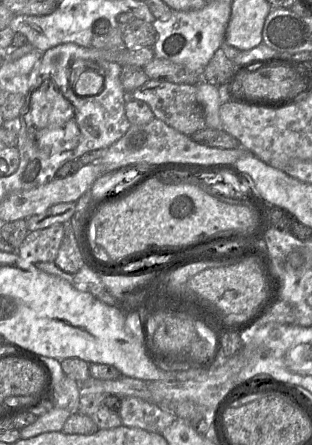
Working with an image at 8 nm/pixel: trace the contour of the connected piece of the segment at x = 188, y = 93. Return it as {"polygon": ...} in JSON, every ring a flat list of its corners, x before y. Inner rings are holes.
{"polygon":[[150,79,128,94,148,104,156,119,182,134,191,136,206,128,202,107,196,100,196,85]]}

